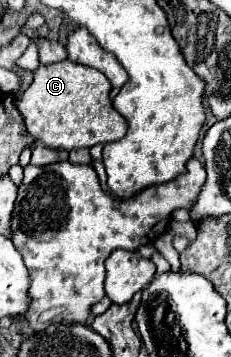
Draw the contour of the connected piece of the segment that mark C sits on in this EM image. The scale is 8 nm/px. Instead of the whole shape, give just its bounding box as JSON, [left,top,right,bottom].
[18,60,128,150]

